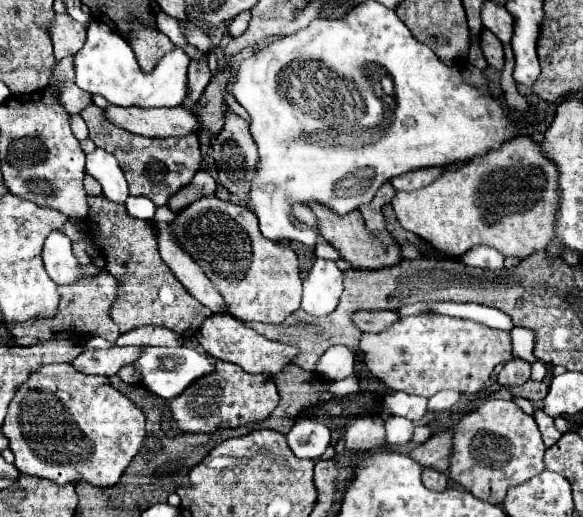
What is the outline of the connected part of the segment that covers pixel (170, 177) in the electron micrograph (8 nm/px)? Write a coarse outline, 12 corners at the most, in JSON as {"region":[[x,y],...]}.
{"region":[[81,111],[113,153],[131,195],[157,207],[201,167],[199,137],[147,139]]}

